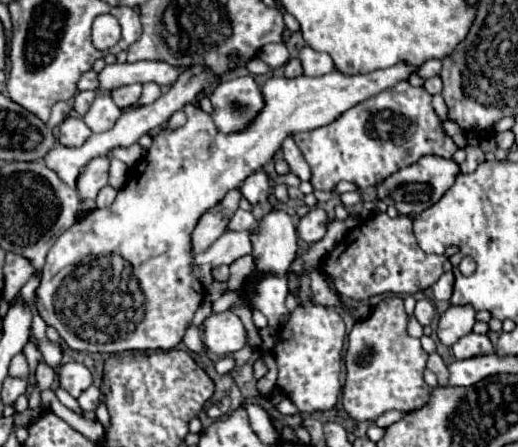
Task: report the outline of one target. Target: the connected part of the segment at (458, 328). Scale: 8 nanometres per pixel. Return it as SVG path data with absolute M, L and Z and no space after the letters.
M451 306L439 320L437 336L445 346L453 346L459 338L467 336L473 330L475 312L471 306Z

